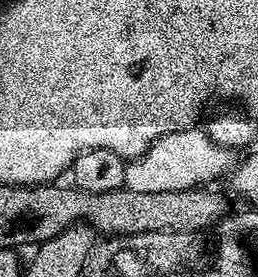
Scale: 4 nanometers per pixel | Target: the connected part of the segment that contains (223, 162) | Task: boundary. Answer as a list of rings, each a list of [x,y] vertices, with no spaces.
[[[193,129],[191,131],[175,131],[162,136],[142,157],[131,160],[124,168],[124,187],[134,193],[170,193],[171,191],[185,191],[191,187],[203,188],[212,185],[215,179],[220,179],[229,174],[235,168],[238,159],[234,157],[233,148],[223,147],[214,141],[210,141],[207,130]]]

